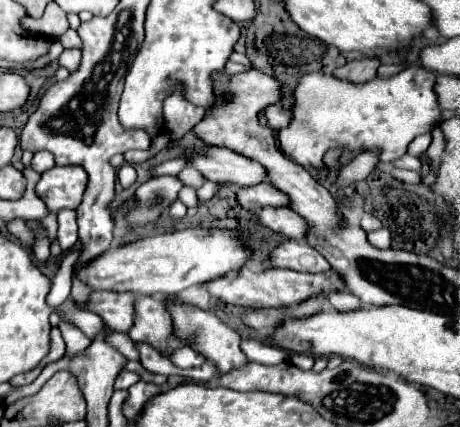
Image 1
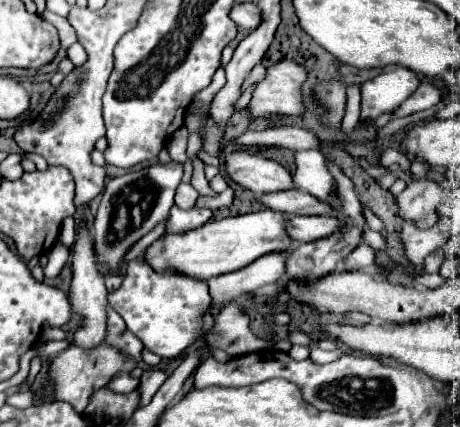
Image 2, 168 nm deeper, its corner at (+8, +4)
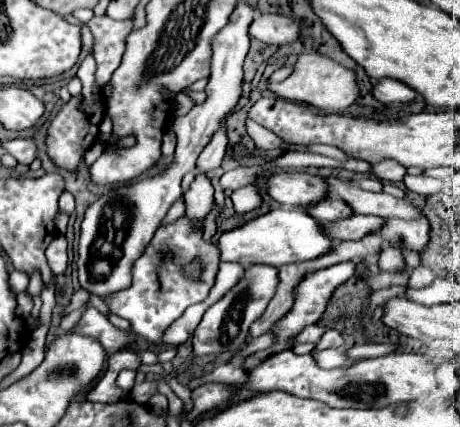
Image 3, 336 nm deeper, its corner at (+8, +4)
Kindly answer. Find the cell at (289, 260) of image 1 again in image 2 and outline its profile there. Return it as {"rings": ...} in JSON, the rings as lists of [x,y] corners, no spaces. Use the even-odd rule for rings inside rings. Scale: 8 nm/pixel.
{"rings":[[[274,251],[268,253],[254,263],[250,263],[244,269],[224,273],[220,277],[212,277],[208,281],[210,285],[210,295],[212,295],[212,305],[222,305],[224,301],[230,301],[238,297],[240,293],[254,293],[256,289],[276,283],[286,275],[286,259],[292,253],[288,251]]]}

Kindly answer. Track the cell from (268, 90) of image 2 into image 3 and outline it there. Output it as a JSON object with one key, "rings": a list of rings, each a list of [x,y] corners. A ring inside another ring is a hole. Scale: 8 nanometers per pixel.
{"rings":[[[318,53],[300,55],[300,59],[296,61],[292,69],[292,75],[282,83],[270,83],[270,91],[276,97],[284,97],[288,101],[298,101],[298,103],[306,103],[318,109],[336,109],[336,111],[352,105],[360,97],[356,73],[336,63],[334,59],[326,55],[318,55]]]}

